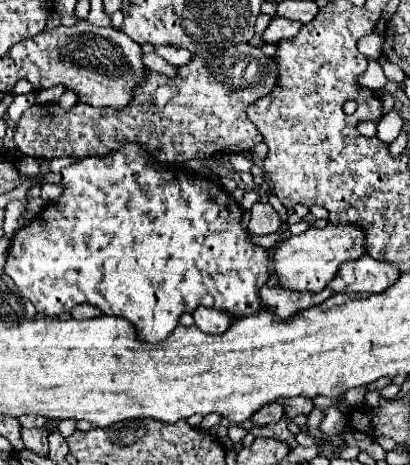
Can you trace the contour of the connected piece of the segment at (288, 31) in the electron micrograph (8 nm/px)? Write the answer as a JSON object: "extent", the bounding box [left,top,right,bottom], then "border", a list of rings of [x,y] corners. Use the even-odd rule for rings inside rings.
{"extent":[261,17,301,45],"border":[[[273,17],[269,27],[261,33],[261,41],[275,45],[285,37],[297,35],[299,29],[301,29],[301,23],[297,23],[297,21],[291,21],[291,19],[285,19],[285,17]]]}

